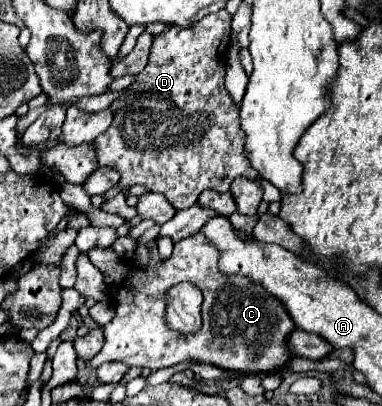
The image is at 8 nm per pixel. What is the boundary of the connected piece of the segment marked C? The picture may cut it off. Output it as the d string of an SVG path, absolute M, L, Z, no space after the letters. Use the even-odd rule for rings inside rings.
M200 233L178 241L172 257L162 263L154 243L150 243L150 249L150 265L142 271L134 269L130 261L118 259L112 249L92 249L88 253L90 261L104 273L116 307L116 317L102 327L102 351L84 361L88 371L96 371L106 361L120 361L128 367L148 367L150 371L156 371L186 359L194 359L198 363L210 363L230 371L268 373L282 369L282 365L292 357L286 351L286 337L294 329L294 323L284 305L246 277L224 277L220 271L216 271L216 249L208 247ZM182 281L194 283L204 293L202 329L194 335L170 333L170 329L164 325L166 291Z

